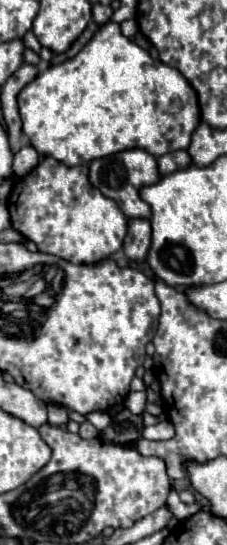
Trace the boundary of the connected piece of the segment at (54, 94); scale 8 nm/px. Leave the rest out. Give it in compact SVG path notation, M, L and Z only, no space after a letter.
M108 22L100 26L94 38L70 60L48 66L18 94L22 132L38 154L52 156L66 166L88 164L94 158L110 156L130 148L142 148L152 156L174 150L186 150L190 136L200 122L198 98L188 80L174 68L154 60L146 50L120 32L120 26Z

